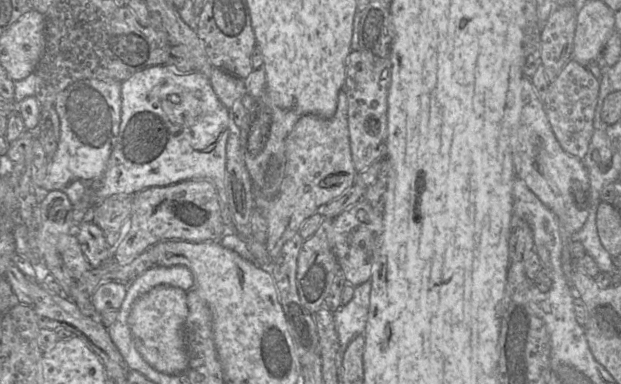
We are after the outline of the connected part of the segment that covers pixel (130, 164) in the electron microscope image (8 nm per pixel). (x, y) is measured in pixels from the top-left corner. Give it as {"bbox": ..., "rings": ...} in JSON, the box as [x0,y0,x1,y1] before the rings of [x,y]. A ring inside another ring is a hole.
{"bbox":[73,65,234,232],"rings":[[[155,65],[147,67],[141,71],[134,73],[127,80],[121,82],[121,120],[119,127],[119,134],[115,140],[114,146],[107,161],[105,170],[102,176],[94,183],[89,191],[83,196],[83,198],[74,205],[73,210],[73,223],[74,232],[76,227],[84,220],[90,220],[90,212],[95,206],[114,195],[134,195],[146,188],[150,187],[162,187],[173,185],[182,181],[192,179],[202,179],[210,181],[214,186],[218,194],[220,215],[223,224],[228,231],[234,231],[232,214],[227,198],[226,191],[226,145],[227,139],[230,134],[229,129],[230,111],[227,109],[216,96],[209,77],[202,73],[182,73],[179,71],[173,71],[167,65]]]}

